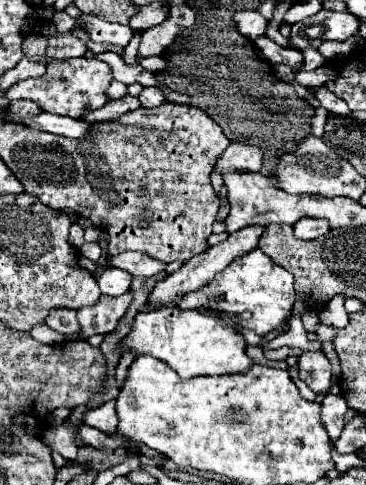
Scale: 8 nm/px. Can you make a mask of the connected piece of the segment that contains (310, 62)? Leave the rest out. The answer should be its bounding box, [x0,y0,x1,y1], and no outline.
[301,49,325,71]

